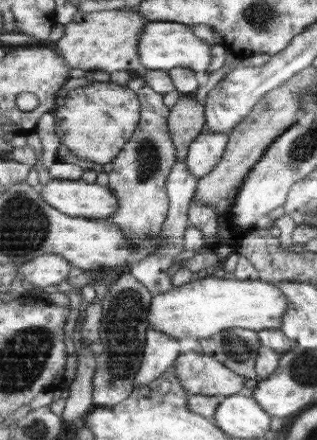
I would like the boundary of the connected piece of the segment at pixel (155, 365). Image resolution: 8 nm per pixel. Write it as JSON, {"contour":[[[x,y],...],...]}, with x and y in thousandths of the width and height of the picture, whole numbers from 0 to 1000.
{"contour":[[[489,745],[473,750],[464,807],[435,850],[435,877],[476,873],[555,832],[577,807],[577,782],[574,773],[539,768],[539,761]]]}

